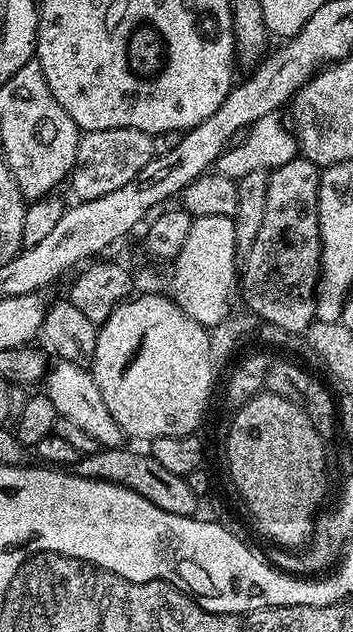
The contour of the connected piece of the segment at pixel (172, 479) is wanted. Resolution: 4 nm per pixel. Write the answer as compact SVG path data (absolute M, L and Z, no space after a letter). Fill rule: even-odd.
M127 446L118 448L105 448L78 461L80 464L73 468L75 475L84 476L90 480L108 480L114 484L125 486L141 498L149 498L153 506L161 506L169 514L181 514L182 516L195 516L198 513L201 498L189 490L189 482L186 476L178 476L170 470L165 470L161 462L157 462L146 451L130 452Z

